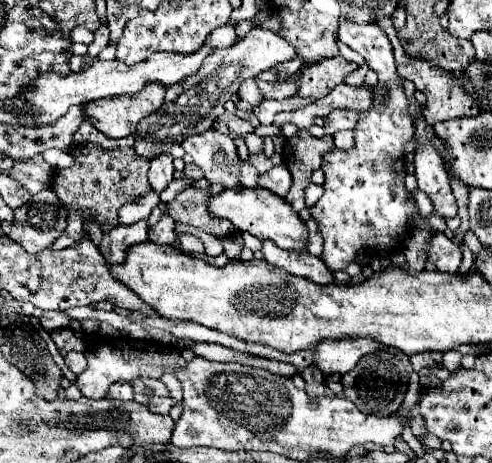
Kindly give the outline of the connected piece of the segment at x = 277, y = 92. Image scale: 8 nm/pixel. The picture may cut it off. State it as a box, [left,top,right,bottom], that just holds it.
[255,77,297,99]

